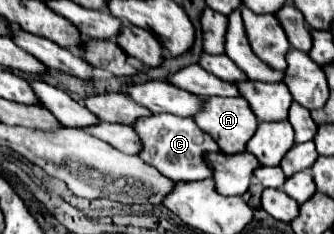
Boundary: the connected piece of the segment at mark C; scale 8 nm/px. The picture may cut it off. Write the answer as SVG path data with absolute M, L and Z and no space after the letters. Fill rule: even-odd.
M161 113L161 115L151 115L147 119L139 119L133 127L143 143L143 151L139 153L139 157L149 165L157 167L165 177L185 183L213 177L211 167L205 161L205 153L213 153L213 151L223 153L223 151L219 149L219 145L211 135L207 135L197 127L193 119L181 119L175 115Z

